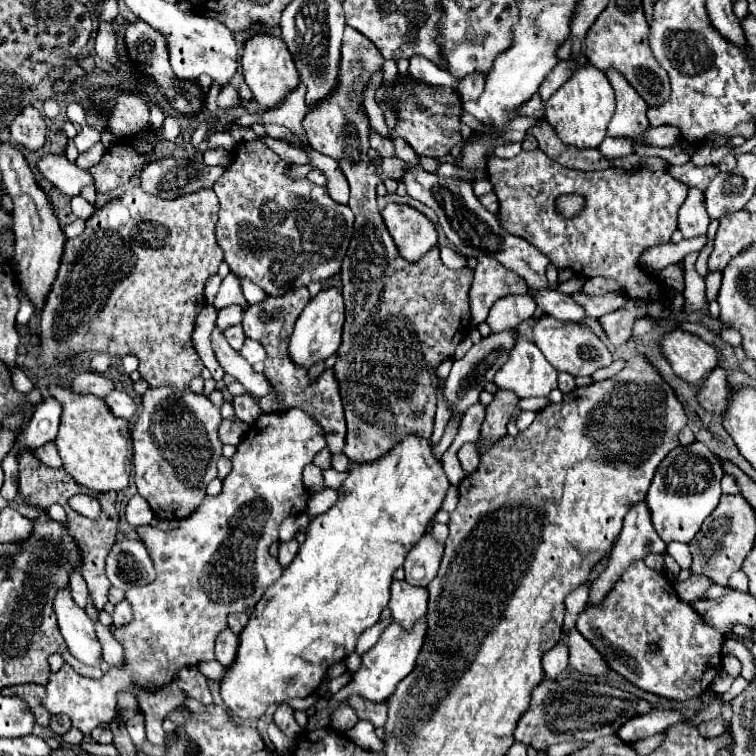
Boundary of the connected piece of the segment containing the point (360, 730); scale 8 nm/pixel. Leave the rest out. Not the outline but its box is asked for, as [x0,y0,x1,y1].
[345,722,383,752]

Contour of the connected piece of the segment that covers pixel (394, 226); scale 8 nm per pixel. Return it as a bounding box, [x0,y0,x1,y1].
[381,204,437,262]

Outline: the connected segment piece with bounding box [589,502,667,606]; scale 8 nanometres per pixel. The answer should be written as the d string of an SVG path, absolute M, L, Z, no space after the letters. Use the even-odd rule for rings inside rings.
M639 502L639 504L631 506L629 514L625 516L623 530L621 530L621 534L617 536L617 542L615 542L615 546L613 546L613 550L611 550L607 568L593 580L593 584L591 584L591 588L589 588L589 604L593 604L593 606L601 604L601 602L607 598L609 590L613 590L615 582L623 576L623 572L625 572L633 562L643 560L643 558L649 556L649 554L663 554L663 552L665 552L665 546L667 546L667 544L659 538L659 534L655 534L655 528L651 526L651 516L649 516L647 504L645 504L645 502Z

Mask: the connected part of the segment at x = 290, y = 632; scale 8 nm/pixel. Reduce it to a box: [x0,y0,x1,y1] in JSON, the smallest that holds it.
[221,434,451,720]

